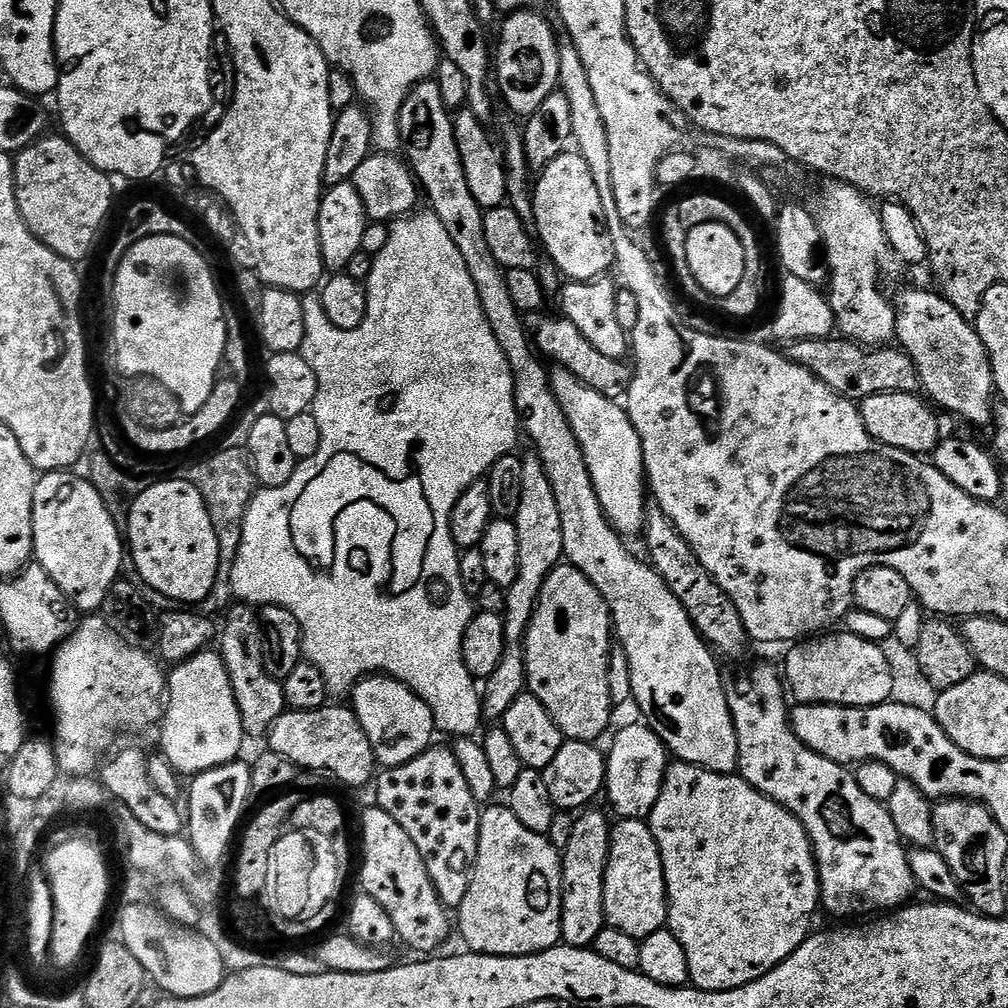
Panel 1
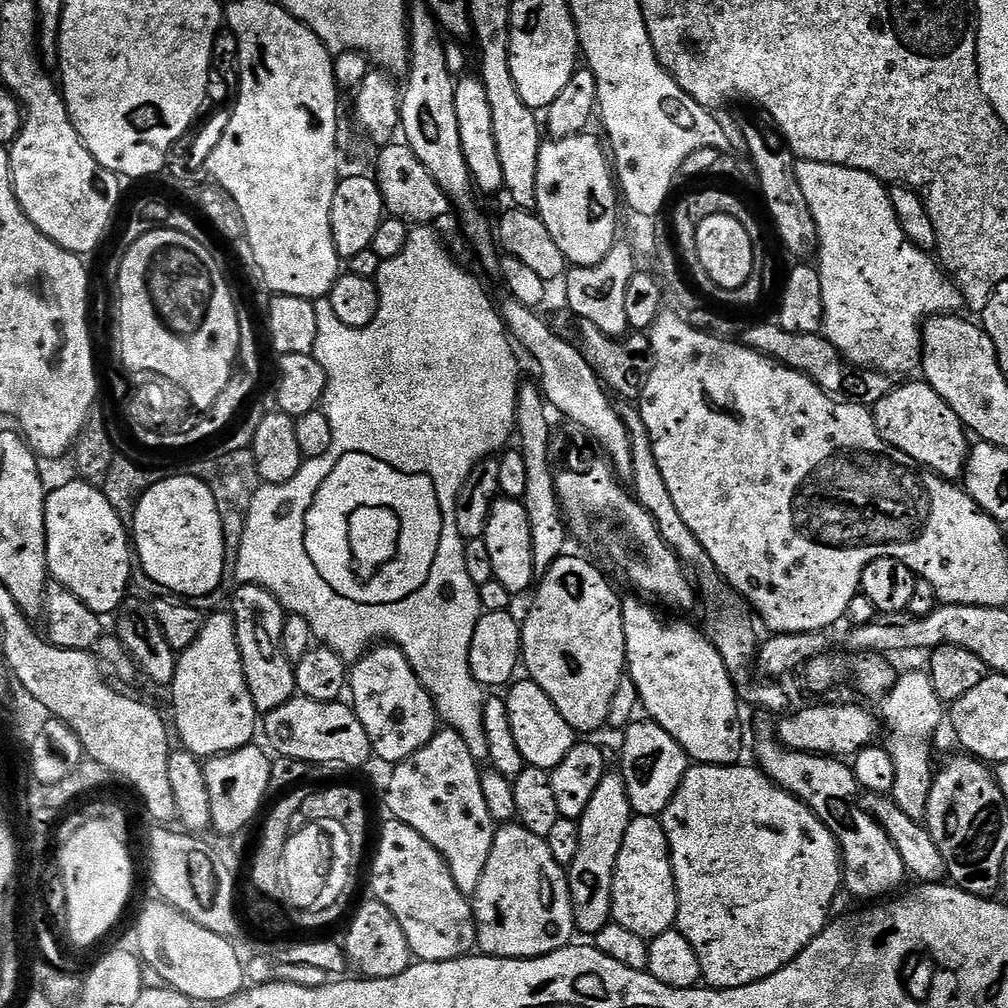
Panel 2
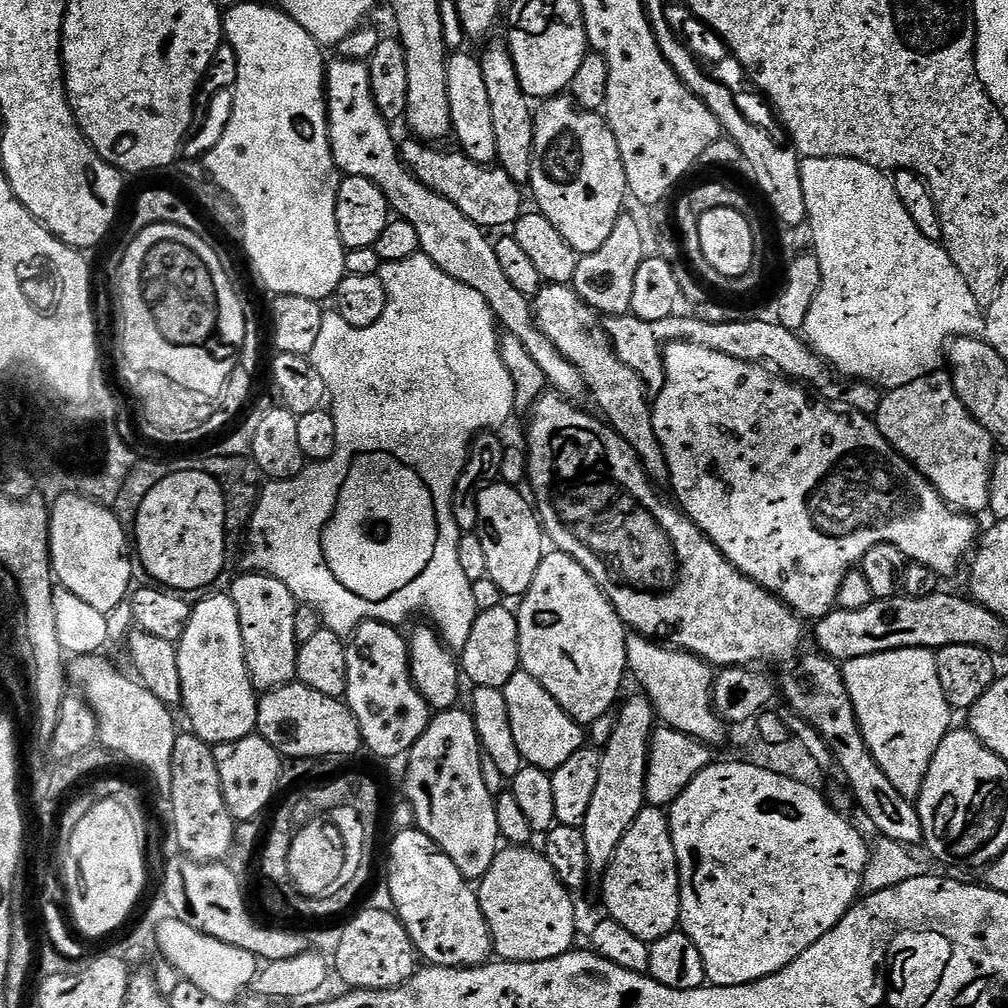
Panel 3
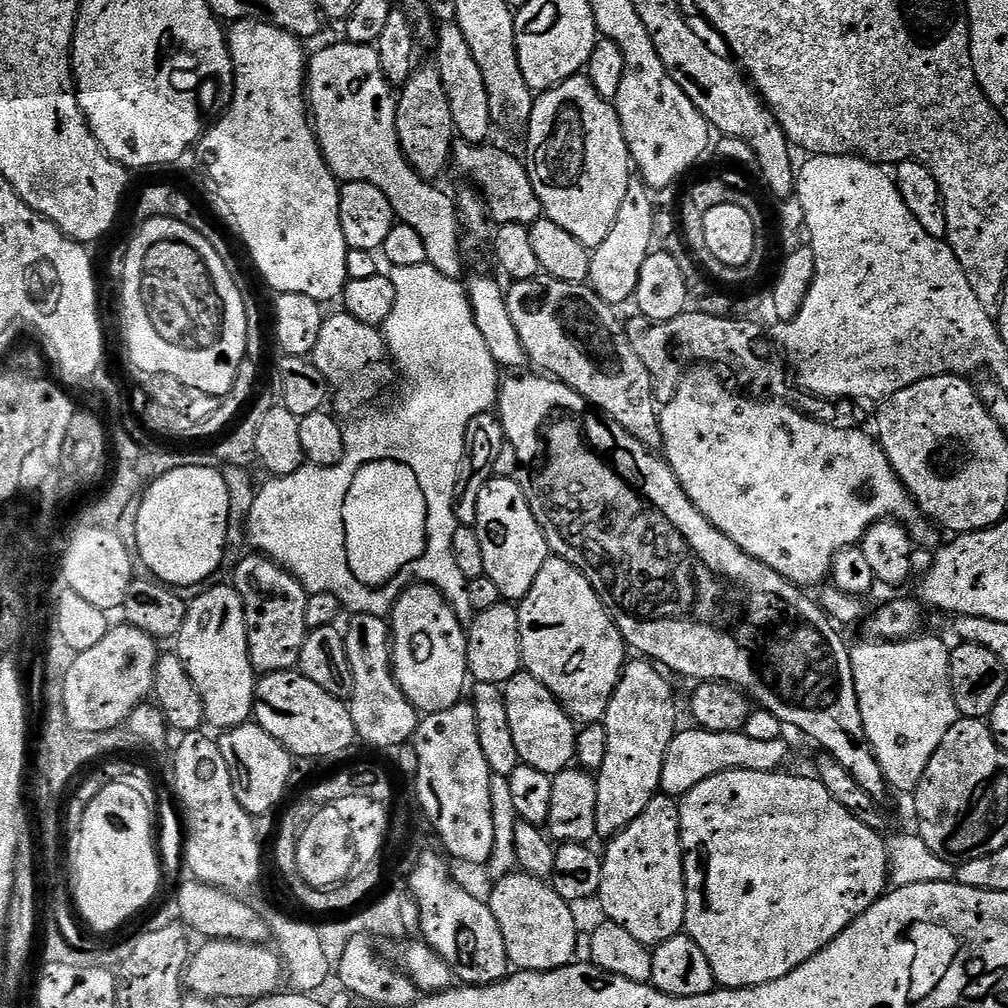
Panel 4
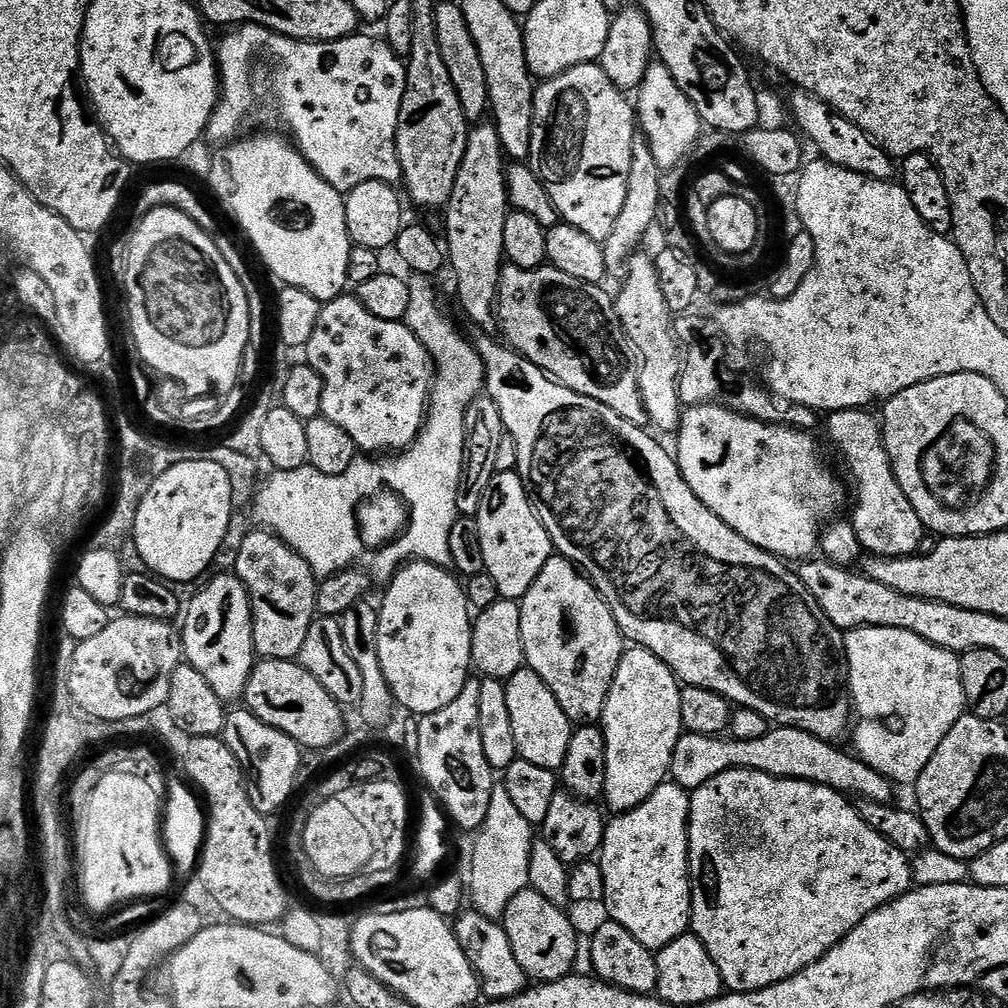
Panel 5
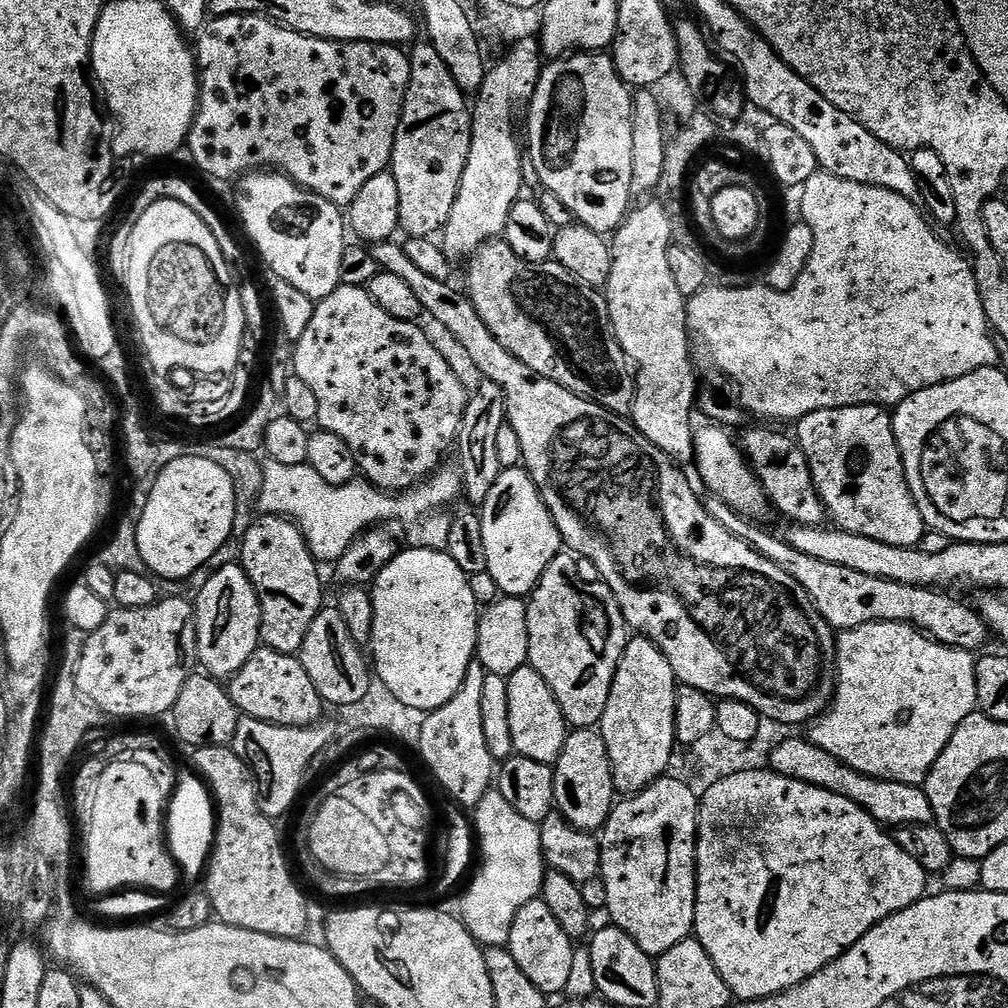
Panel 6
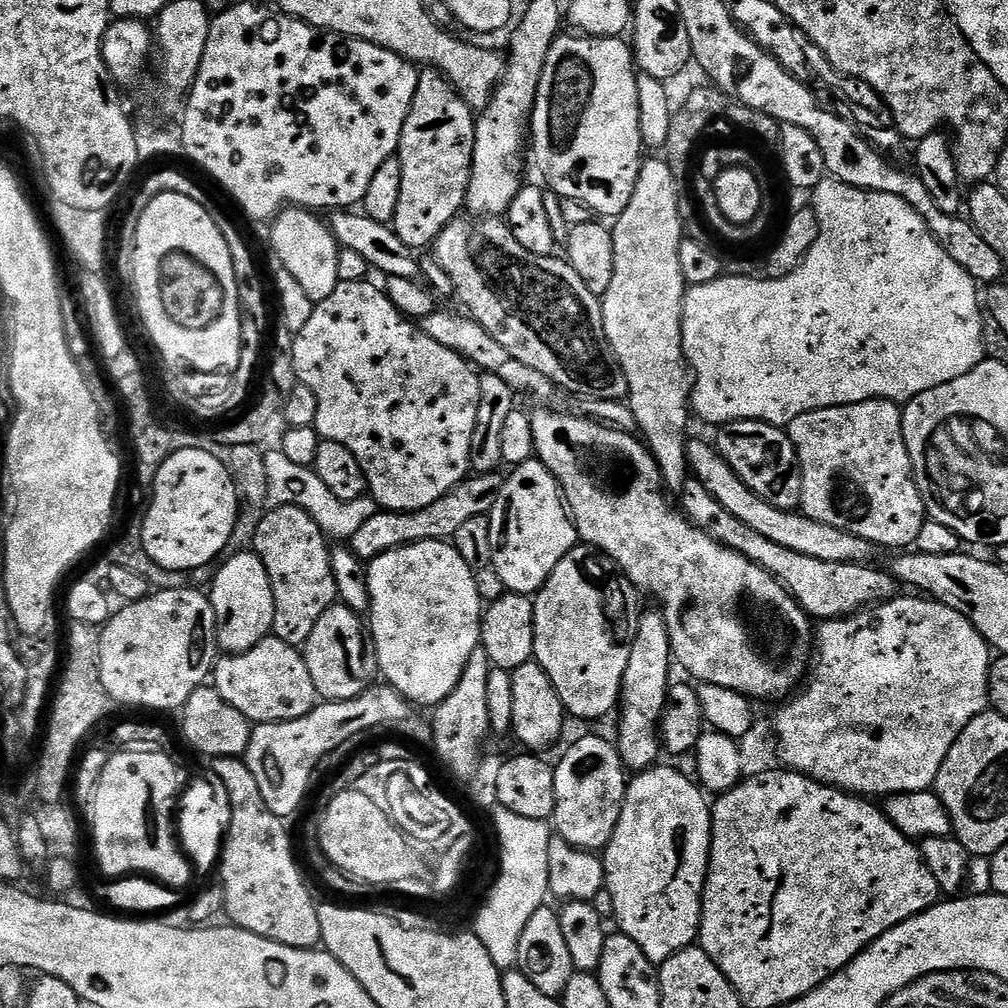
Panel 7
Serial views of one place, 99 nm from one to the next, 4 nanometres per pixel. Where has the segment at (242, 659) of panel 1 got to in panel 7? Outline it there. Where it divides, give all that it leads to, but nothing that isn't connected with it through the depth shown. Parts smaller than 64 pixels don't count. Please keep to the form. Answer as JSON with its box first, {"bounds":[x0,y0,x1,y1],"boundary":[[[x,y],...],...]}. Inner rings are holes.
{"bounds":[250,504,338,645],"boundary":[[[289,504],[272,506],[258,522],[250,548],[266,566],[274,590],[272,632],[282,642],[304,645],[310,638],[310,630],[314,630],[314,622],[338,600],[330,544],[323,530],[306,510]]]}

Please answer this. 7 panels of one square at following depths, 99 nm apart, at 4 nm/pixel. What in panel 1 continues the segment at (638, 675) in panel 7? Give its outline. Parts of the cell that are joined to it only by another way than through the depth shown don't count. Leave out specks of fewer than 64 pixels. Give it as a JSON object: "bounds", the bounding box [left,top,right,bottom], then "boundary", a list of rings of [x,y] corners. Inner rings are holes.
{"bounds":[560,810,613,948],"boundary":[[[584,810],[574,819],[570,842],[562,850],[562,930],[560,939],[570,948],[592,948],[594,938],[606,927],[604,879],[613,825],[600,812]]]}

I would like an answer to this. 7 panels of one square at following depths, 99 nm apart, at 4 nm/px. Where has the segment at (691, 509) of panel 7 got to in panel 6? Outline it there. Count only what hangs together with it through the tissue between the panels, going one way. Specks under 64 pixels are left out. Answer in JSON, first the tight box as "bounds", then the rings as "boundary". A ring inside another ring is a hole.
{"bounds":[703,494,990,653],"boundary":[[[708,494],[703,497],[703,502],[708,515],[713,516],[726,530],[730,530],[730,534],[742,538],[755,552],[760,552],[770,558],[770,562],[782,566],[782,570],[786,570],[786,574],[790,574],[790,578],[794,578],[794,582],[806,590],[818,614],[822,614],[822,618],[834,630],[882,622],[910,624],[939,644],[962,648],[970,653],[975,653],[976,648],[982,647],[984,639],[990,636],[988,625],[975,607],[948,596],[952,594],[947,591],[922,584],[910,586],[902,582],[890,582],[886,578],[870,578],[870,574],[858,574],[858,570],[846,570],[846,566],[830,566],[830,562],[809,558],[807,554],[794,550],[787,539],[780,537],[779,540],[778,537],[763,532],[758,525],[751,524],[753,521],[749,517],[741,516],[726,502],[722,502],[722,498]]]}

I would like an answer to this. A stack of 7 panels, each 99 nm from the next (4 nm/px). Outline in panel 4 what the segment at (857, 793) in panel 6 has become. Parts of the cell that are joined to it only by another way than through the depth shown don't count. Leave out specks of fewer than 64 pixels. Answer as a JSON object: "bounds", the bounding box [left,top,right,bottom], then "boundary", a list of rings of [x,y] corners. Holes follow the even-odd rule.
{"bounds":[660,726,788,798],"boundary":[[[688,726],[688,729],[677,731],[670,746],[666,750],[666,758],[662,762],[662,778],[660,792],[665,796],[683,798],[698,782],[706,782],[706,778],[714,778],[714,774],[733,772],[734,770],[754,770],[755,772],[774,772],[785,767],[784,759],[788,756],[788,748],[783,739],[774,742],[758,742],[742,732],[707,732],[705,728]]]}

